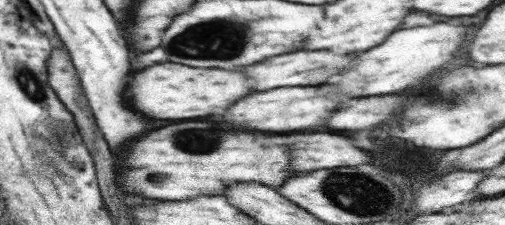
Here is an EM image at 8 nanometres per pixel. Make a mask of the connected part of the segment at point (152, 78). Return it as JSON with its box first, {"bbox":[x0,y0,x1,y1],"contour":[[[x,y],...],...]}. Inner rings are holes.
{"bbox":[128,63,252,121],"contour":[[[156,63],[144,67],[132,75],[132,81],[128,81],[128,101],[132,101],[132,109],[136,105],[136,111],[144,113],[146,117],[172,121],[206,117],[216,107],[224,109],[250,91],[252,81],[246,79],[240,71],[228,73],[224,69],[192,69],[178,63]]]}

